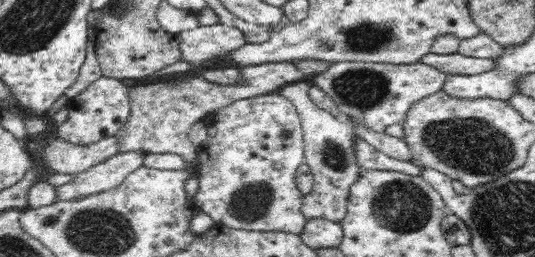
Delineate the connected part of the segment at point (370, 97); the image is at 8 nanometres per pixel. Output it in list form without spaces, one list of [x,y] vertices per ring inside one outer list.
[[[335,62],[328,70],[314,75],[313,81],[333,98],[342,117],[385,134],[388,127],[402,123],[414,103],[441,90],[446,76],[438,69],[419,62],[399,65]]]

